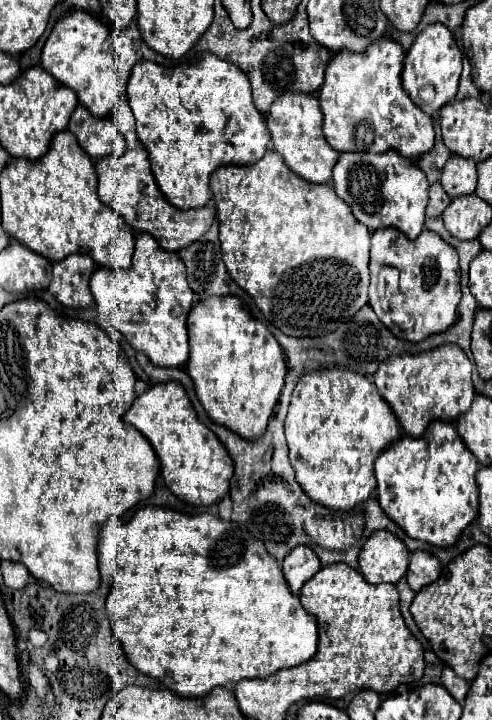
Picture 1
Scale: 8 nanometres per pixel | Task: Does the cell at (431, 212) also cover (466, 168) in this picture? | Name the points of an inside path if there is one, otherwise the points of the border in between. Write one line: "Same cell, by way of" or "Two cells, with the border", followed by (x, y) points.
Two cells, with the border (440, 181), (442, 183), (442, 186), (444, 187), (444, 190), (446, 191), (446, 194), (448, 194), (448, 196), (452, 199)

